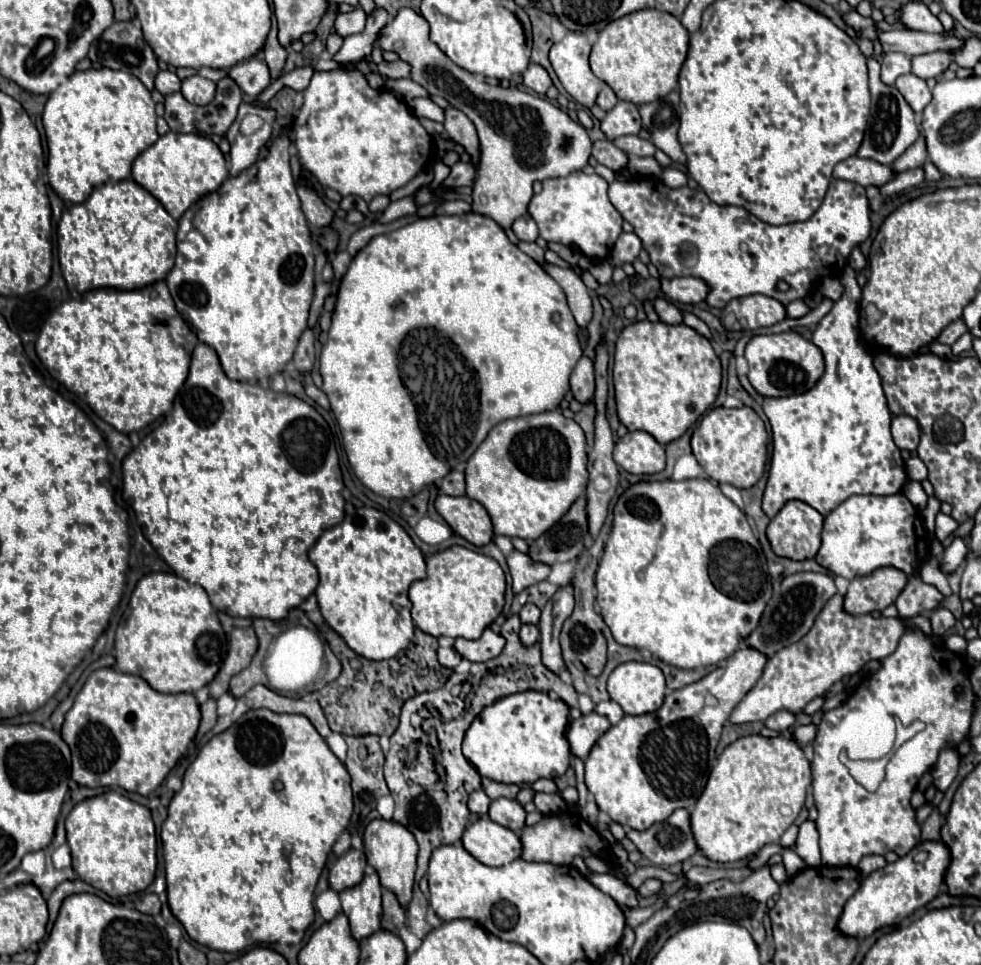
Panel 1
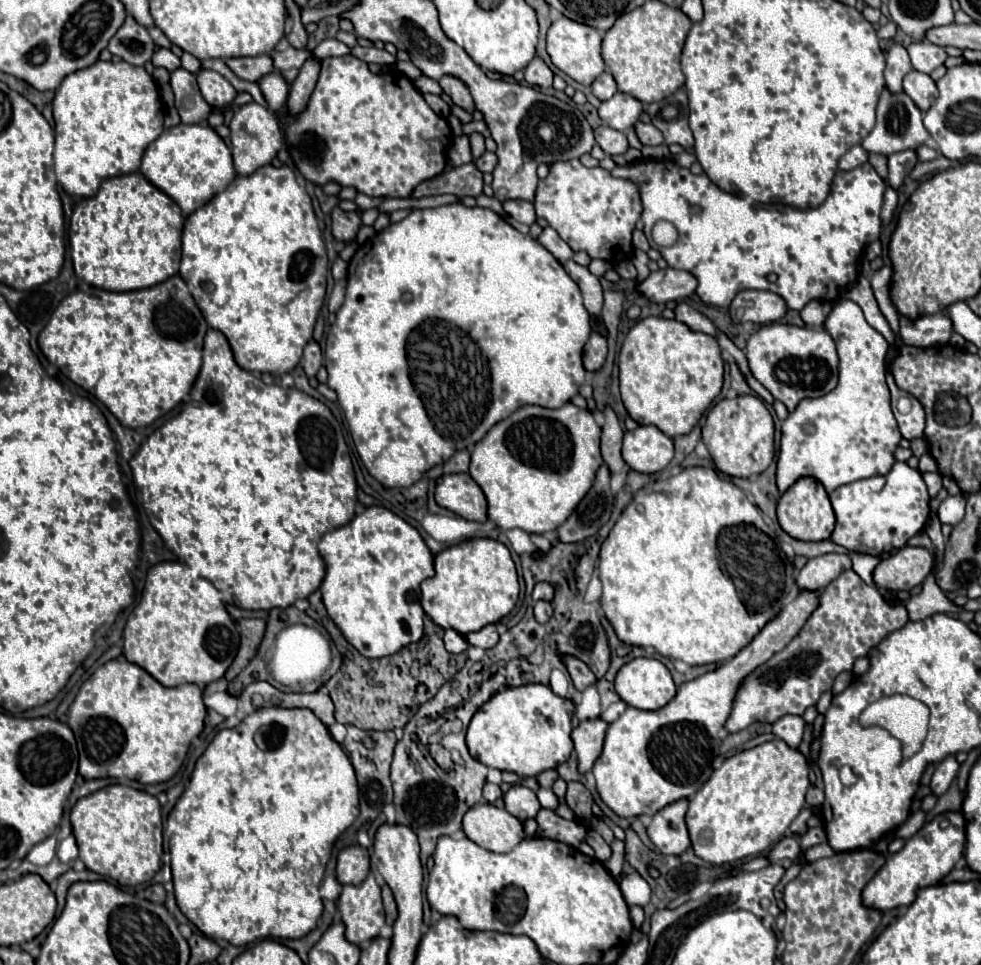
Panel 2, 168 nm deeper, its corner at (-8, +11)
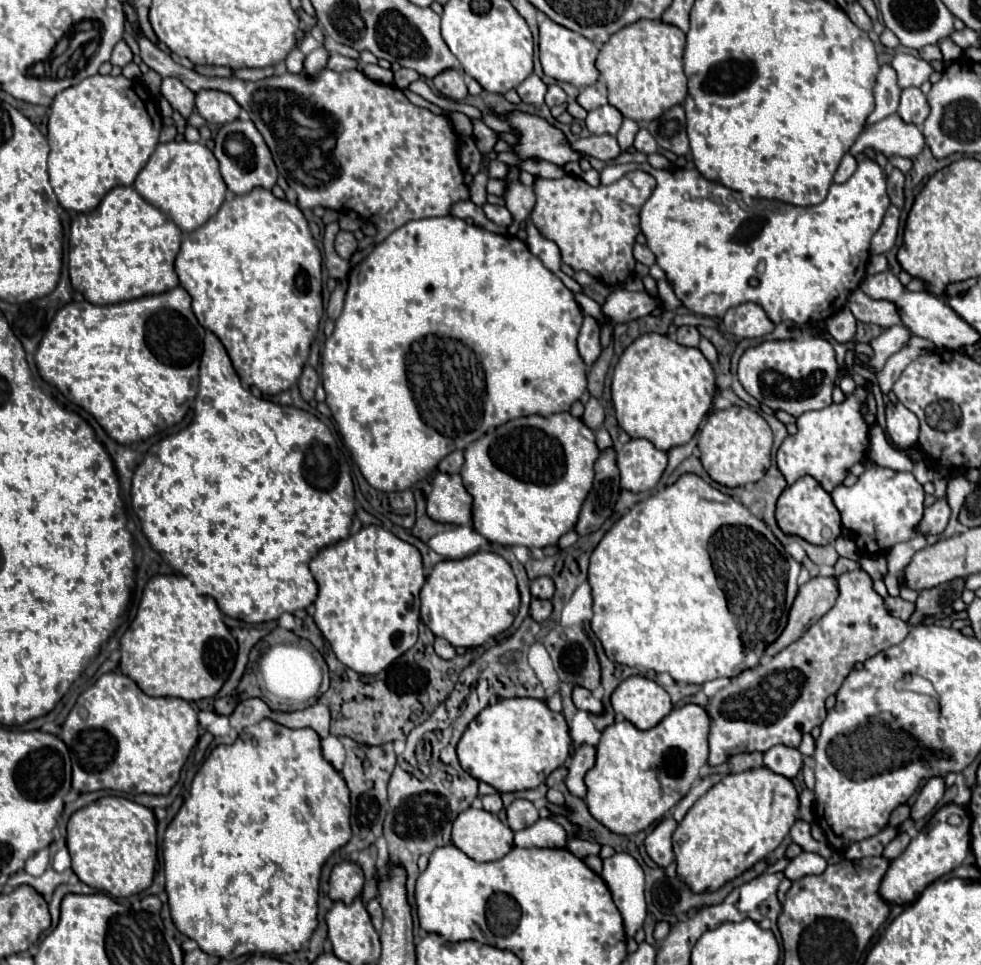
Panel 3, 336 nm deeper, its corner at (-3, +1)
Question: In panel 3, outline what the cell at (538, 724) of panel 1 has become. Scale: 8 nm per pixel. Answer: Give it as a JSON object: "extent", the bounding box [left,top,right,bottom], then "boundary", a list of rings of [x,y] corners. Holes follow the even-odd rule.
{"extent":[456,698,570,792],"boundary":[[[510,698],[510,700],[498,700],[496,704],[486,706],[466,728],[462,734],[456,754],[460,760],[460,766],[476,780],[486,782],[494,786],[498,792],[520,792],[540,786],[550,772],[554,772],[558,766],[564,764],[564,760],[570,754],[570,734],[568,724],[562,714],[552,712],[546,702],[536,698]]]}

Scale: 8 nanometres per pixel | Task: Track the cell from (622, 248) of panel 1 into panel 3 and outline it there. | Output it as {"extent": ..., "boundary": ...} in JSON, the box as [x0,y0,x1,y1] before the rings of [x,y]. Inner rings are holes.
{"extent":[634,244,656,266],"boundary":[[[636,244],[634,246],[634,258],[646,266],[652,266],[656,262],[654,254],[648,250],[648,246],[642,246],[642,244]]]}

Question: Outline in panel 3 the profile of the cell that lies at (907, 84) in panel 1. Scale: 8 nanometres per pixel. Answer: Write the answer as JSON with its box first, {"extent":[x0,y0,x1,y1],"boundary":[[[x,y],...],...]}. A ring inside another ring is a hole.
{"extent":[898,88,930,126],"boundary":[[[906,88],[906,90],[902,90],[898,116],[900,116],[906,124],[922,126],[924,120],[928,118],[928,114],[930,114],[930,106],[928,106],[926,96],[922,94],[920,88]]]}

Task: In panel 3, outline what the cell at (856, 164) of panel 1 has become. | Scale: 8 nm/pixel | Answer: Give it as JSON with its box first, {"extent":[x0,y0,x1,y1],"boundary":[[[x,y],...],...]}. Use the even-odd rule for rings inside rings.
{"extent":[834,154,858,184],"boundary":[[[846,154],[846,156],[842,158],[842,162],[840,162],[840,166],[838,166],[836,174],[834,174],[834,182],[836,182],[836,184],[846,182],[846,180],[848,180],[848,178],[854,174],[856,166],[858,166],[856,158],[854,158],[854,156],[850,156],[850,154]]]}

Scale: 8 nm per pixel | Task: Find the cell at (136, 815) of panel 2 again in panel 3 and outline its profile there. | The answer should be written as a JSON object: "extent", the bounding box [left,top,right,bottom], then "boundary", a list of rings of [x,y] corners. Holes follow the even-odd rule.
{"extent":[68,796,156,898],"boundary":[[[104,796],[80,810],[76,810],[68,820],[68,852],[72,856],[74,874],[88,886],[108,892],[114,898],[132,896],[146,890],[152,884],[156,868],[156,818],[146,806],[120,796]]]}

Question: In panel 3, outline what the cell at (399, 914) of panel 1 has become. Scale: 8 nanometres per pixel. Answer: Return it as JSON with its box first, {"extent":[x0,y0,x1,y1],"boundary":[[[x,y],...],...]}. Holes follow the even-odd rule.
{"extent":[366,898,382,930],"boundary":[[[374,898],[374,900],[370,900],[370,902],[366,904],[366,908],[368,908],[368,914],[370,914],[370,918],[372,918],[374,928],[376,928],[376,930],[380,930],[380,928],[382,928],[382,908],[380,908],[378,900],[376,900],[376,898]]]}

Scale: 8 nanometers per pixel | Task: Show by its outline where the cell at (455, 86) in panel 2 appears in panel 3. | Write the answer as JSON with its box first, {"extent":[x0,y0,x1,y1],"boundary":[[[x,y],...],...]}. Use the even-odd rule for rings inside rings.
{"extent":[432,68,468,100],"boundary":[[[446,68],[440,74],[436,74],[432,82],[448,98],[462,100],[462,98],[468,96],[466,82],[464,82],[464,72],[460,68]]]}

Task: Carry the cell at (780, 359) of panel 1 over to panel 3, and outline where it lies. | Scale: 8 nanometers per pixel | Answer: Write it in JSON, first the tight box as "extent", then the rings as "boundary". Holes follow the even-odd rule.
{"extent":[738,338,838,416],"boundary":[[[806,338],[802,342],[798,340],[772,340],[772,342],[762,342],[760,346],[748,348],[738,364],[738,380],[744,386],[744,390],[754,396],[758,402],[774,408],[774,410],[784,410],[792,416],[800,416],[808,410],[820,410],[832,404],[832,384],[838,378],[838,362],[836,362],[836,352],[832,344],[824,338]]]}

